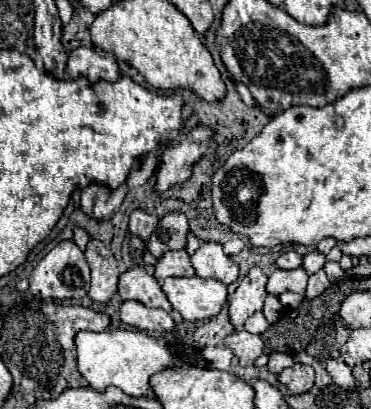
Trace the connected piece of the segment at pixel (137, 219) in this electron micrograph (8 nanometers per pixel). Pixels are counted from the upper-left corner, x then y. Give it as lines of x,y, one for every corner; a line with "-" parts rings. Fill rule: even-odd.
136,209
136,211
130,215
130,225
128,225
128,229
130,229
130,235
138,235
138,237
144,241
144,245
146,245
146,241
150,239
150,233
154,231
156,225
158,225
158,217
146,215
144,211

